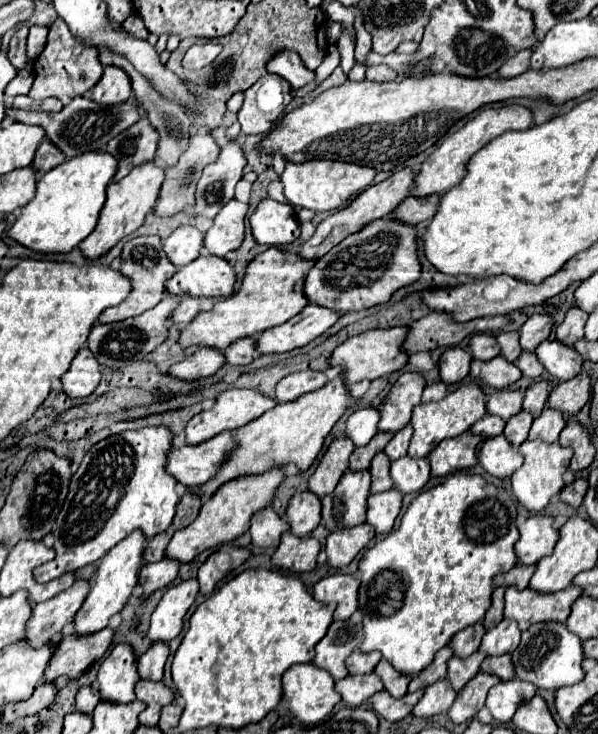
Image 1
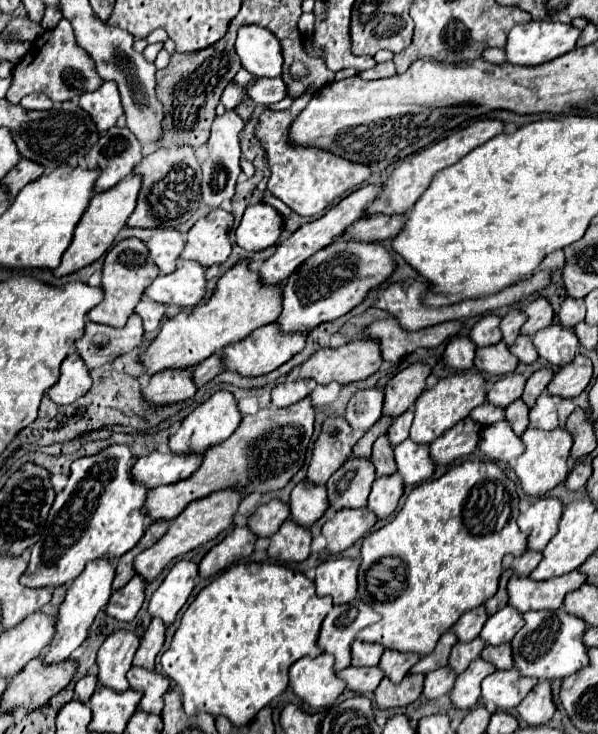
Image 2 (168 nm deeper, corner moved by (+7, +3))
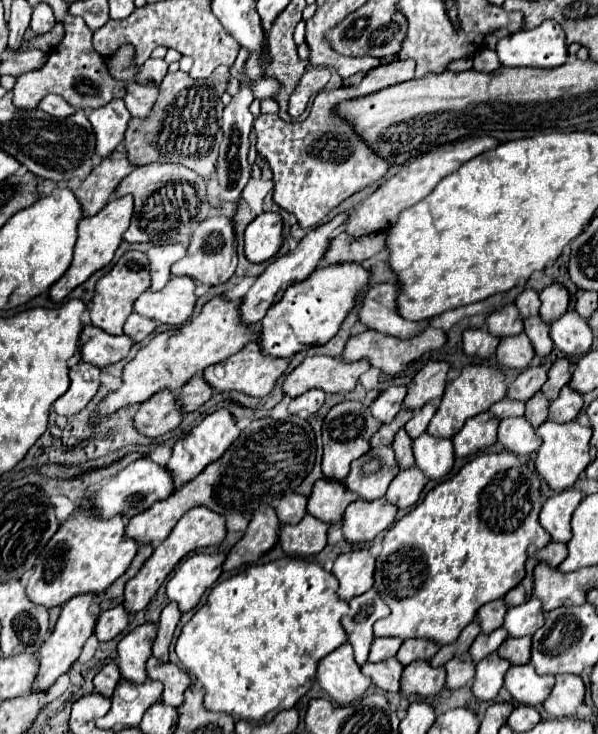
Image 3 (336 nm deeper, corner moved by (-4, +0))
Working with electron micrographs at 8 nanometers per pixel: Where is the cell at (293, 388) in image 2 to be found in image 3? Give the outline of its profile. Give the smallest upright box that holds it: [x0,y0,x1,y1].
[289,389,325,415]

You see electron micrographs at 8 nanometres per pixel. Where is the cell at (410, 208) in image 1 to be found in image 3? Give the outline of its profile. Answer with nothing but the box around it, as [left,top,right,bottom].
[323,231,385,265]

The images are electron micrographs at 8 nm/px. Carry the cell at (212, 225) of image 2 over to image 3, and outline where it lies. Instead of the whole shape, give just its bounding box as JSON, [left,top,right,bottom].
[171,217,237,285]

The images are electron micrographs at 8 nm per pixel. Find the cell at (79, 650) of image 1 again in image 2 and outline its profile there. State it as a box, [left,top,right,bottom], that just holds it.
[2,656,78,712]

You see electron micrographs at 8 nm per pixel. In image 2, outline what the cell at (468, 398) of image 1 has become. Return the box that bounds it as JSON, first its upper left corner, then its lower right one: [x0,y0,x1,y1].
[410,372,486,444]

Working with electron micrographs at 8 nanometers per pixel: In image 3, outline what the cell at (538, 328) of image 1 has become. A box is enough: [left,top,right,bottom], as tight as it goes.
[539,283,569,323]

